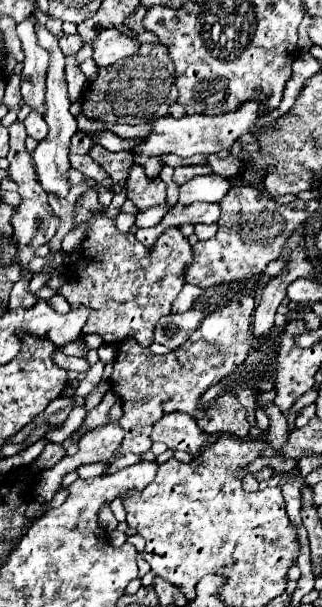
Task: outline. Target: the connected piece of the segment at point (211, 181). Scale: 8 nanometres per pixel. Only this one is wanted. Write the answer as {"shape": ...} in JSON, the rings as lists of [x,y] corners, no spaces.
{"shape":[[[219,174],[209,176],[195,176],[193,180],[185,182],[179,192],[181,204],[193,204],[193,202],[221,202],[223,196],[229,192],[231,182]]]}

